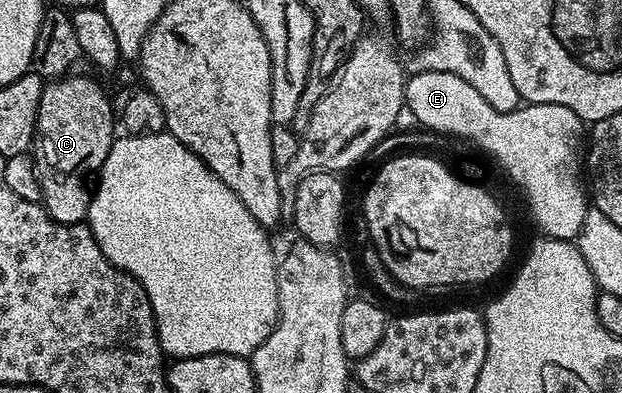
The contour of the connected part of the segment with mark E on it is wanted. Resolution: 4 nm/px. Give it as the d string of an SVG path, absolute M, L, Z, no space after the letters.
M441 71L412 72L405 81L405 105L413 111L416 122L424 130L458 137L470 143L476 150L484 149L491 157L499 160L499 165L515 180L515 185L527 196L535 221L544 229L548 238L557 241L574 242L581 227L589 220L589 193L585 181L579 178L585 169L585 122L564 105L524 104L511 113L497 111L477 91L469 87L465 79Z

